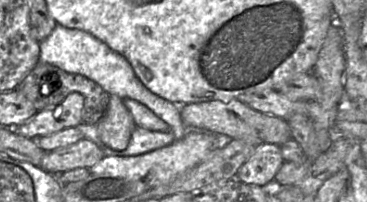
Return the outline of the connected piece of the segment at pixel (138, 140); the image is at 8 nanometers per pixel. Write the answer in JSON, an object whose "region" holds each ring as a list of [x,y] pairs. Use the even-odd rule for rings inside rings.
{"region":[[[136,127],[132,132],[129,144],[125,150],[115,151],[104,145],[102,151],[105,157],[137,156],[168,146],[175,139],[175,134],[171,130],[150,131],[141,127]]]}

